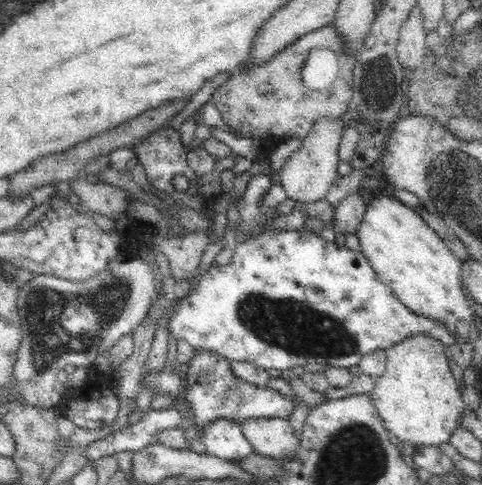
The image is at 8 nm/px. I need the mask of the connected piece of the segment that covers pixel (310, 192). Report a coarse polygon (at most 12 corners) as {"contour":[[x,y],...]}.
{"contour":[[321,118],[280,168],[287,199],[325,199],[337,179],[338,118]]}

